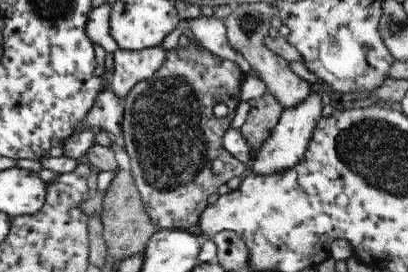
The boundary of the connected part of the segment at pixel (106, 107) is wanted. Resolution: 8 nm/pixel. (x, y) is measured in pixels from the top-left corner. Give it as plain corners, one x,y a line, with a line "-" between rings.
110,83
104,84
97,93
97,98
83,125
99,125
104,131
110,131
118,137
121,134
122,114
125,98
113,94

